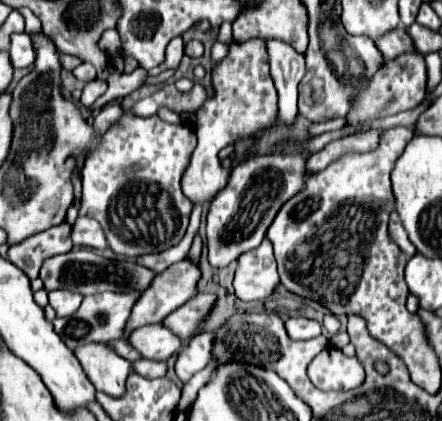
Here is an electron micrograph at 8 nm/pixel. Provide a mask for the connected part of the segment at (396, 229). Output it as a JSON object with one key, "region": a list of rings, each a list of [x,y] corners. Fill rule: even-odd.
{"region":[[[393,212],[393,214],[391,214],[389,234],[391,234],[391,240],[395,240],[395,242],[399,244],[399,248],[401,248],[407,256],[413,256],[413,254],[417,252],[417,250],[415,250],[415,246],[409,242],[407,232],[405,232],[405,228],[403,228],[403,224],[401,224],[401,220],[399,220],[399,214],[397,214],[397,212]]]}

